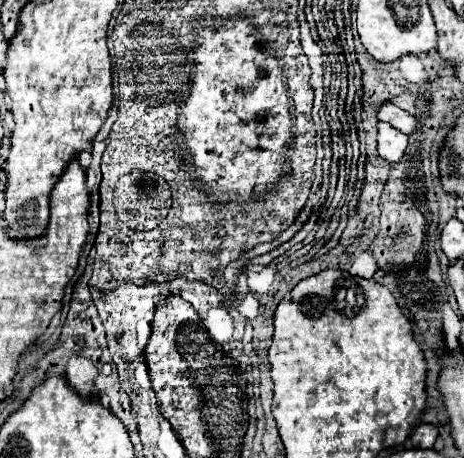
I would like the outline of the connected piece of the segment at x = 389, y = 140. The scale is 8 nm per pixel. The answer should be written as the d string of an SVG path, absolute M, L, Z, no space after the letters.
M378 122L378 154L388 162L400 162L408 148L408 136Z

